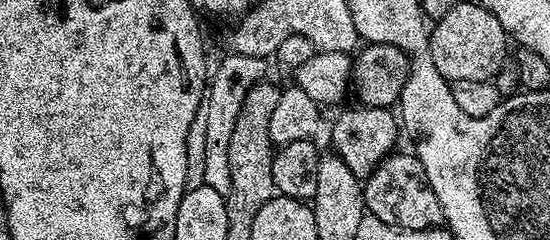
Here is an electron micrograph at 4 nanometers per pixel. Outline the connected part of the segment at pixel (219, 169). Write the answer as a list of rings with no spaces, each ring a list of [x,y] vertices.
[[[230,52],[217,65],[217,70],[212,70],[211,80],[207,85],[207,167],[205,168],[205,184],[215,187],[219,195],[226,197],[231,191],[231,163],[227,163],[227,146],[231,144],[231,131],[235,131],[235,119],[239,119],[239,111],[243,107],[243,101],[247,99],[247,93],[251,87],[255,87],[260,81],[266,80],[266,58],[251,58],[250,55]]]

